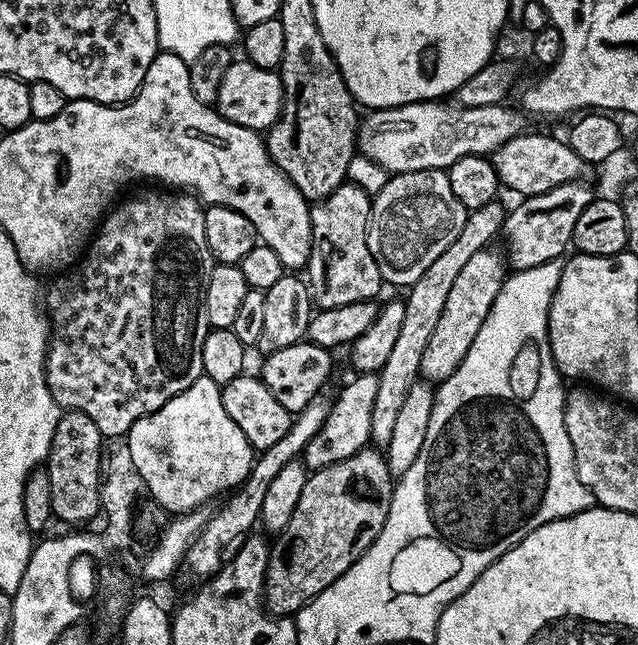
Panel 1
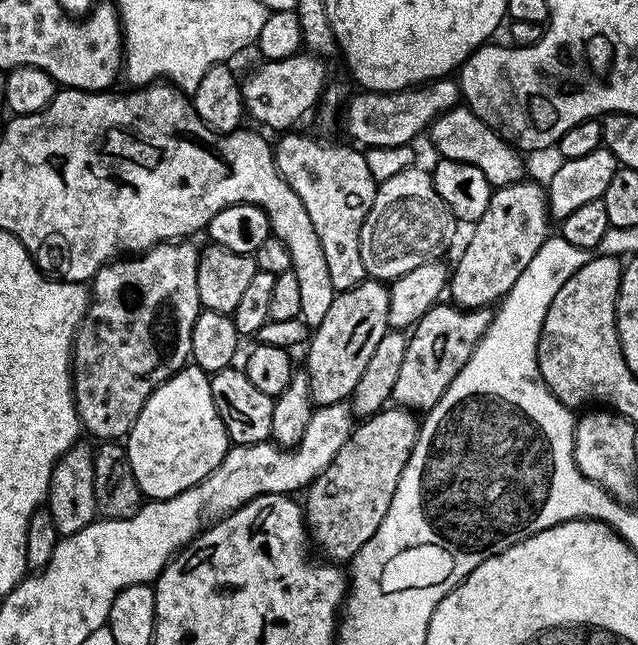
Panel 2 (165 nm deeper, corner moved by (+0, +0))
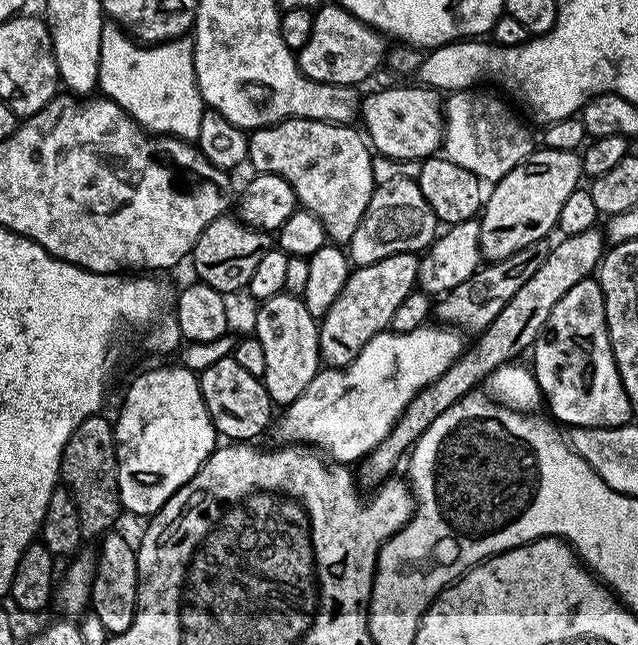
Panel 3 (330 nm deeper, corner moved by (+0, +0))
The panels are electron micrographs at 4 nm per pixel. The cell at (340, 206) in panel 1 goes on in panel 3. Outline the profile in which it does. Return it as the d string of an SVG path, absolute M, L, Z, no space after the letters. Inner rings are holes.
M281 120L280 123L270 124L267 128L255 129L248 138L247 163L253 164L256 172L278 174L286 178L286 182L290 182L294 190L299 207L319 218L328 240L336 246L346 246L354 238L354 230L358 230L358 226L364 221L368 203L377 187L372 173L373 149L369 141L354 129L355 127L347 124L331 124L317 120Z

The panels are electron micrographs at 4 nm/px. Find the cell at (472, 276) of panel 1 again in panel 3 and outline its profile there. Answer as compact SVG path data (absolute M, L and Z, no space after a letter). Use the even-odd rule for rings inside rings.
M541 147L539 150L533 151L532 155L527 160L523 160L518 166L514 166L514 170L510 170L510 174L506 174L501 180L495 181L491 185L492 193L487 193L486 199L482 204L482 211L479 213L478 219L480 222L480 254L485 261L505 260L510 258L510 254L514 254L518 250L522 250L522 246L530 246L530 242L538 242L545 239L549 234L548 231L553 231L558 222L558 214L562 214L562 206L566 203L566 198L570 198L570 194L574 194L574 190L581 187L582 180L582 160L576 152L567 152L566 150L554 150L553 148Z

